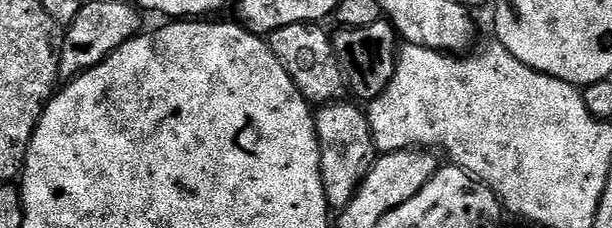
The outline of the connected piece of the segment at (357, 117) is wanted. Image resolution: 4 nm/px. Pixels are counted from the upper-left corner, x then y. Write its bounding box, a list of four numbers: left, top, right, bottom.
[316,103,379,211]

